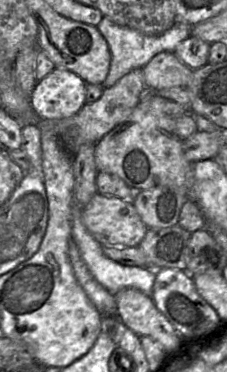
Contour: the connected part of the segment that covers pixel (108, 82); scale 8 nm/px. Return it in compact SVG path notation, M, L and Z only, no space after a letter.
M103 16L96 27L107 41L111 55L110 69L102 84L103 88L113 86L124 75L134 69L143 68L155 55L166 51L175 52L177 45L191 36L192 28L191 25L178 19L176 23L165 32L159 35L150 36L128 27L120 26L106 16Z

